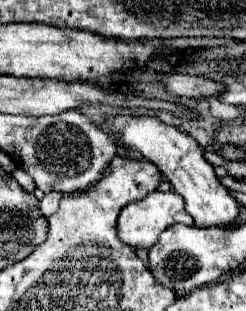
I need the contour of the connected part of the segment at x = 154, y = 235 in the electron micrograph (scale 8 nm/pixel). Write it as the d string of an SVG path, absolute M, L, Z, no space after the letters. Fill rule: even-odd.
M153 191L149 193L145 199L129 203L119 219L117 219L117 227L119 227L119 239L137 249L145 249L149 251L149 247L153 247L153 243L157 243L161 231L165 231L167 227L171 227L173 223L185 223L185 225L193 225L193 217L181 207L181 195L177 195L175 191L169 193L161 193L161 191Z

